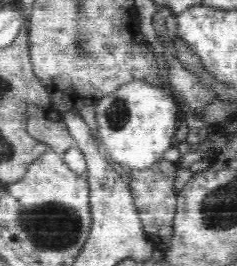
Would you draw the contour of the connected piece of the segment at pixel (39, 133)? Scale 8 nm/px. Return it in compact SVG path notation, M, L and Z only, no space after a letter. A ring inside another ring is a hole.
M27 104L26 132L32 137L47 144L51 151L63 154L77 142L71 137L62 114L50 107Z

